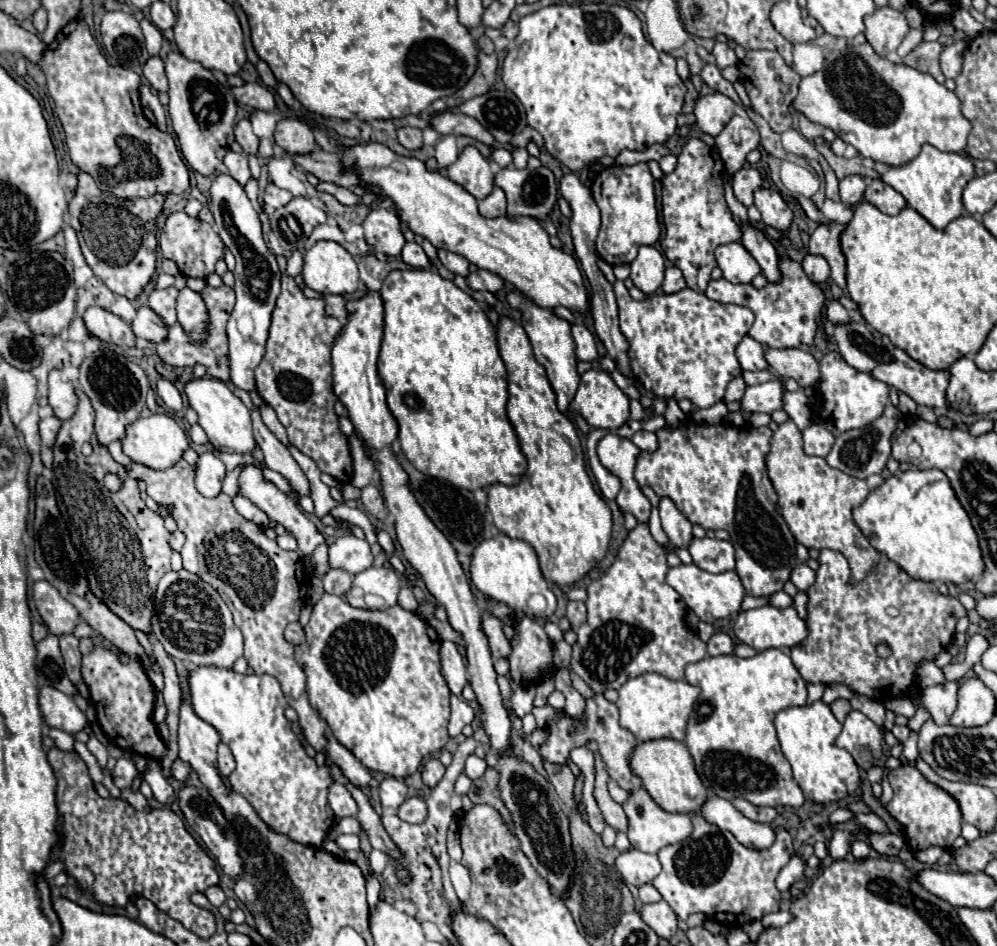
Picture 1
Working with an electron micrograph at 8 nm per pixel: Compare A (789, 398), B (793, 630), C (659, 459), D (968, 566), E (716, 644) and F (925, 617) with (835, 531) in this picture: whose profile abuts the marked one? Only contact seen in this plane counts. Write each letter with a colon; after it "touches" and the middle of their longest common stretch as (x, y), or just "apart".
A: touches (795, 425)
B: apart
C: touches (774, 492)
D: touches (861, 530)
E: apart
F: touches (849, 565)

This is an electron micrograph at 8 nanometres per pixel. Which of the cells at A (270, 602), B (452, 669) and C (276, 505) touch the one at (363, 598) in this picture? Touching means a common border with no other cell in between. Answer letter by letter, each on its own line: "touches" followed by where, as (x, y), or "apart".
A: apart
B: apart
C: apart

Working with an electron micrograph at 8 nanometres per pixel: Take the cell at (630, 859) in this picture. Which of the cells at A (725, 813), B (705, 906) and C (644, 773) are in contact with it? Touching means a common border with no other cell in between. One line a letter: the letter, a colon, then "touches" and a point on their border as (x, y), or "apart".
A: apart
B: touches (661, 867)
C: apart

